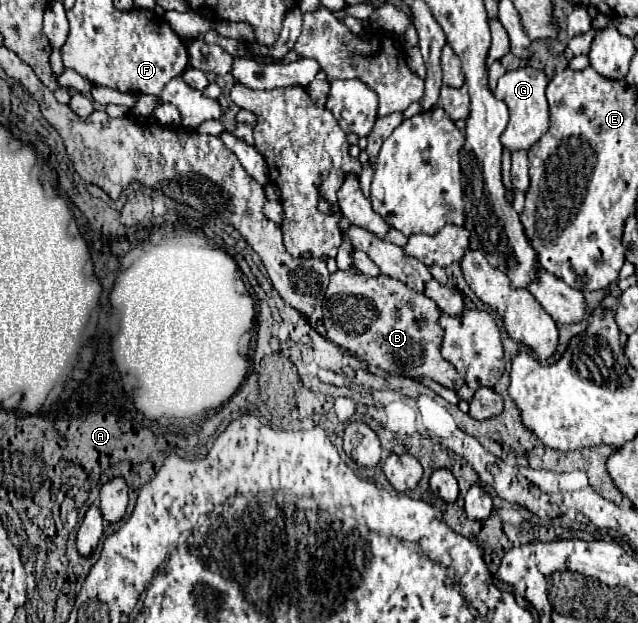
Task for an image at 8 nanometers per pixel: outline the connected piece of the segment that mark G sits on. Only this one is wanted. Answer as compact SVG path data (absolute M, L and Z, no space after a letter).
M531 66L517 68L505 72L505 76L499 78L499 84L495 88L495 96L503 100L509 108L509 124L505 132L501 134L501 144L509 150L529 150L549 128L549 106L545 98L547 88L547 76L543 70L535 70Z

